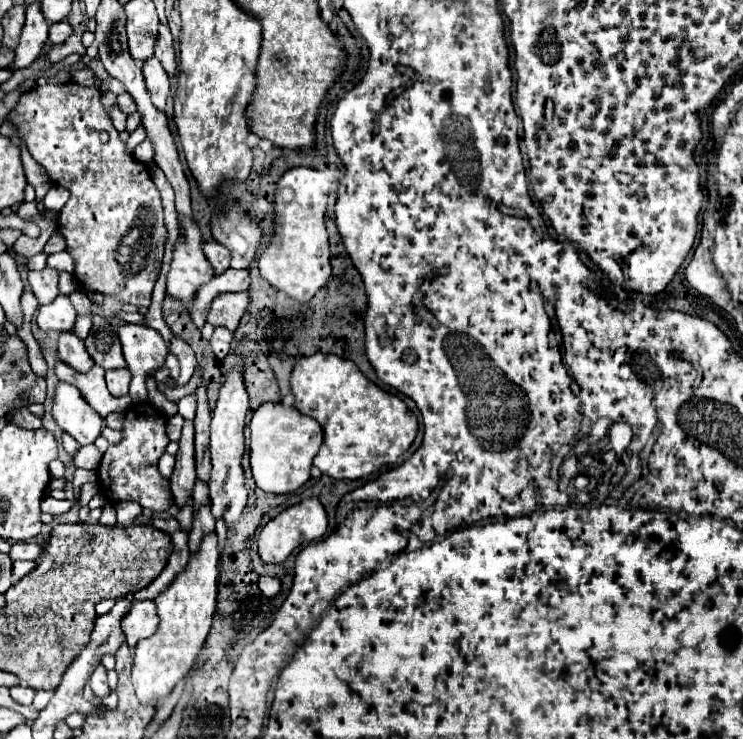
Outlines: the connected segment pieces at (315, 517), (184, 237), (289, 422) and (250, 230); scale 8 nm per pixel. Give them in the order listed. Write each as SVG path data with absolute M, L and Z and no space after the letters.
M307 498L301 504L295 504L295 506L287 508L287 510L283 510L277 518L269 520L263 526L263 530L259 532L259 538L257 538L259 558L265 564L281 564L281 562L285 562L285 558L297 546L321 538L325 534L325 530L327 530L327 514L325 514L325 508L321 506L321 502L317 498Z
M179 218L179 238L175 242L171 268L167 274L167 294L191 302L197 288L213 278L209 260L201 250L201 232L193 218Z
M263 404L259 410L255 410L253 418L251 418L251 440L249 440L249 462L251 462L251 472L253 472L253 480L255 484L269 494L289 494L295 492L297 488L301 488L307 480L309 480L309 470L313 466L313 458L319 452L319 446L323 442L323 432L321 426L317 424L315 418L309 418L305 414L301 414L295 408L285 408L283 404Z
M231 206L227 216L213 216L211 232L219 244L231 250L231 268L249 268L261 240L261 228L239 206Z

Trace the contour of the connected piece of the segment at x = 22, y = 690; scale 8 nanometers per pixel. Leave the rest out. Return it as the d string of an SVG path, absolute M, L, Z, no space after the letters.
M13 686L9 688L11 690L11 698L19 704L31 704L33 702L33 696L35 696L35 690L29 688L29 686Z

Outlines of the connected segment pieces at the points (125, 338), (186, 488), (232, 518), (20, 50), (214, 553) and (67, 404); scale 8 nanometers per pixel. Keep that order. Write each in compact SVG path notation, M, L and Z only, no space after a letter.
M123 324L117 328L123 356L127 360L127 368L133 374L129 396L133 404L147 402L147 388L145 382L149 378L151 370L161 370L167 346L161 338L161 334L153 328L147 328L143 324Z
M185 422L183 434L179 440L179 450L177 450L177 464L175 470L169 478L171 482L171 492L175 496L175 506L183 506L187 498L193 492L193 484L197 480L195 472L195 446L193 446L193 422Z
M237 364L225 376L211 420L211 464L213 464L209 478L211 502L213 502L215 518L223 518L227 524L235 524L247 504L247 490L245 490L245 478L241 468L241 458L245 452L243 424L247 410L249 410L249 394L243 382L243 366Z
M33 2L33 6L27 8L27 20L23 26L21 42L15 48L15 60L13 60L13 70L29 68L41 54L49 34L49 24L45 22L39 2Z
M205 534L197 552L191 552L187 568L173 578L173 582L155 596L159 626L153 636L137 642L133 660L133 686L137 698L147 704L149 700L163 700L175 684L185 678L201 652L211 628L217 598L219 574L219 548L217 534Z
M59 382L53 396L55 422L69 432L81 446L93 444L101 434L103 418L85 402L81 392L67 382Z

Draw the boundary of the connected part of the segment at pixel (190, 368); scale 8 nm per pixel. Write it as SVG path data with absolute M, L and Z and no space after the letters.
M173 338L173 342L171 342L171 352L177 356L177 360L179 360L179 364L181 364L181 376L179 376L179 380L175 382L175 386L183 386L183 384L187 384L189 380L191 380L191 376L193 376L193 372L195 372L195 366L197 366L197 360L195 360L195 354L193 354L193 350L187 346L187 342L183 342L181 338Z

